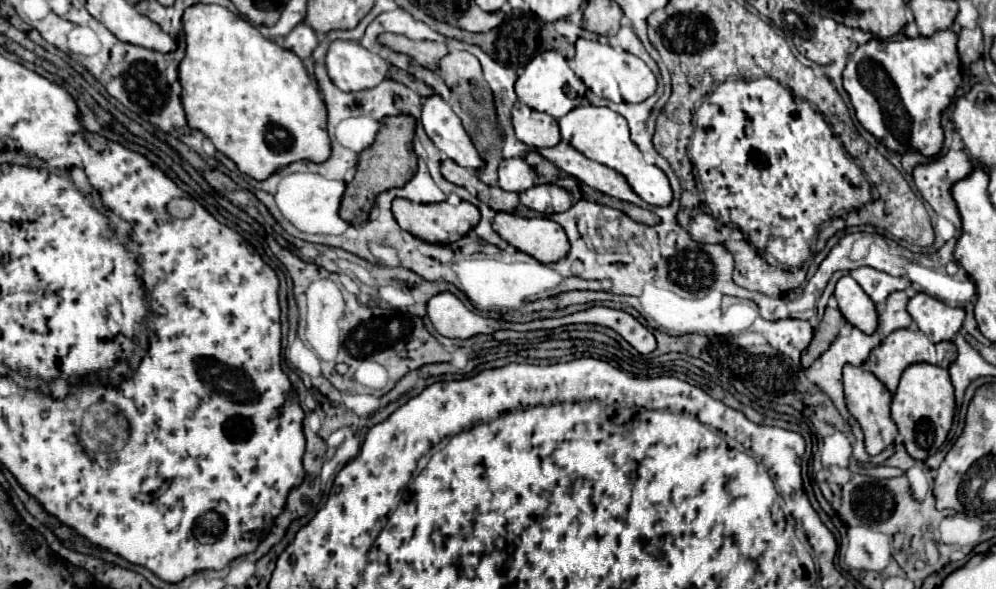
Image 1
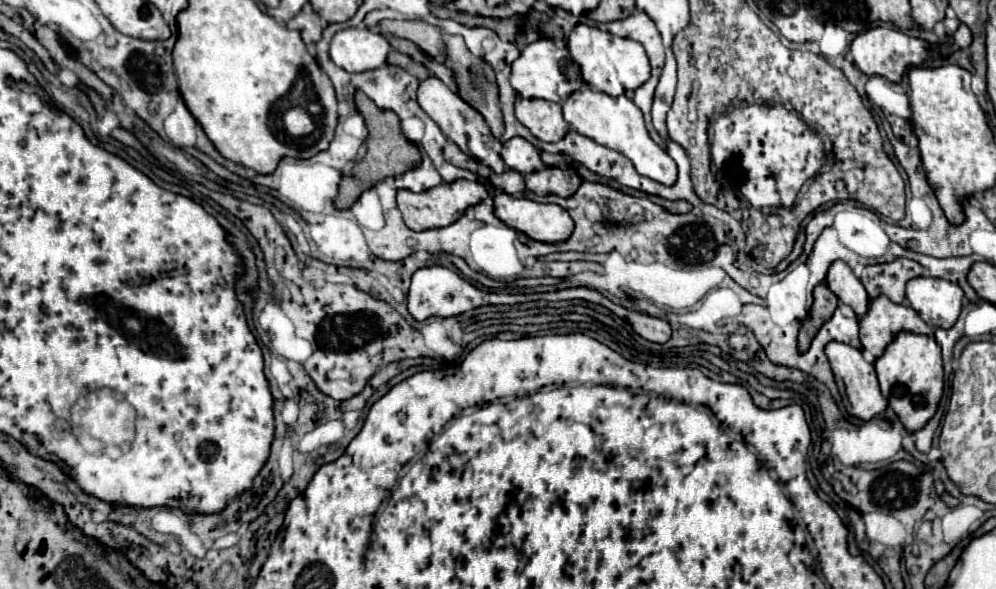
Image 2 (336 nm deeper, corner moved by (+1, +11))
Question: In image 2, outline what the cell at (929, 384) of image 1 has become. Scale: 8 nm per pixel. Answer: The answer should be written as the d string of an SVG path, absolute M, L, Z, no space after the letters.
M900 331L886 347L884 355L876 359L874 367L878 373L880 389L904 427L910 433L922 429L936 413L938 401L944 391L944 369L938 343L928 335Z

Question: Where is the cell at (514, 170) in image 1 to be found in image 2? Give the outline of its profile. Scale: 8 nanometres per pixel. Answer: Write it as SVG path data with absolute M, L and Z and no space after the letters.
M512 137L504 141L500 155L504 163L518 173L532 173L546 167L540 159L540 151L524 137Z

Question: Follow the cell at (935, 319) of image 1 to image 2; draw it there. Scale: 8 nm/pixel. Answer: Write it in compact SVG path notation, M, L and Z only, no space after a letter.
M916 277L906 283L910 307L932 327L950 329L960 315L962 297L962 289L944 279Z

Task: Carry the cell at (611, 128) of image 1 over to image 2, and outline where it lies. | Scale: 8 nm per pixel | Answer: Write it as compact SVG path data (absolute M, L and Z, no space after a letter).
M584 85L580 91L574 91L564 103L564 119L568 121L570 127L574 127L578 133L594 139L596 143L616 149L622 155L626 155L636 171L644 177L650 177L662 185L674 185L676 183L676 163L674 159L660 149L648 135L642 119L642 111L628 99L626 95L620 97L610 97L602 91L592 91L588 85Z

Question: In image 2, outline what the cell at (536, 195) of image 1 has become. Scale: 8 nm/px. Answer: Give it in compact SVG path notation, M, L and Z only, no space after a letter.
M546 167L542 171L528 173L528 175L524 175L524 181L526 181L526 189L536 195L554 193L560 197L574 195L582 183L578 173L572 171L572 175L570 175L568 171L562 171L558 167Z

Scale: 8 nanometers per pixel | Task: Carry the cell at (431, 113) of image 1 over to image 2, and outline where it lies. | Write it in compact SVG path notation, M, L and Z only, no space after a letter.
M428 77L426 81L420 83L420 87L418 87L418 103L430 115L430 119L434 123L438 123L442 133L450 141L454 141L466 155L478 159L480 163L488 165L496 173L504 171L502 157L492 149L494 147L494 135L490 133L484 117L476 109L472 109L466 101L462 101L456 93L452 93L438 77Z

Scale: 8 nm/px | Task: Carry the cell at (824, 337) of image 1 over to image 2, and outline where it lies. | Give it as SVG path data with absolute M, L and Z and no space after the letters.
M816 285L814 287L814 303L810 307L808 317L802 321L802 327L798 333L798 351L800 353L808 351L816 331L832 317L836 307L838 307L838 297L826 285Z

